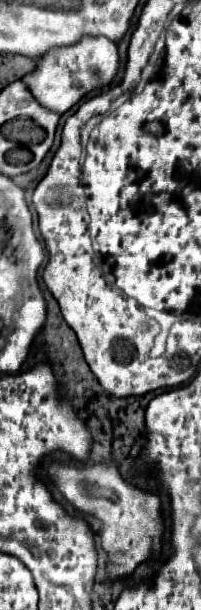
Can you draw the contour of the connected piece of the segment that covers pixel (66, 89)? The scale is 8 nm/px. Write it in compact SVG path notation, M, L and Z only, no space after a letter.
M84 36L74 46L50 50L38 62L38 68L32 74L24 76L22 80L28 82L32 94L40 104L44 104L48 110L64 114L74 104L78 104L86 94L100 90L104 86L110 86L118 74L118 68L120 68L120 56L114 42L110 42L104 36L100 38Z

